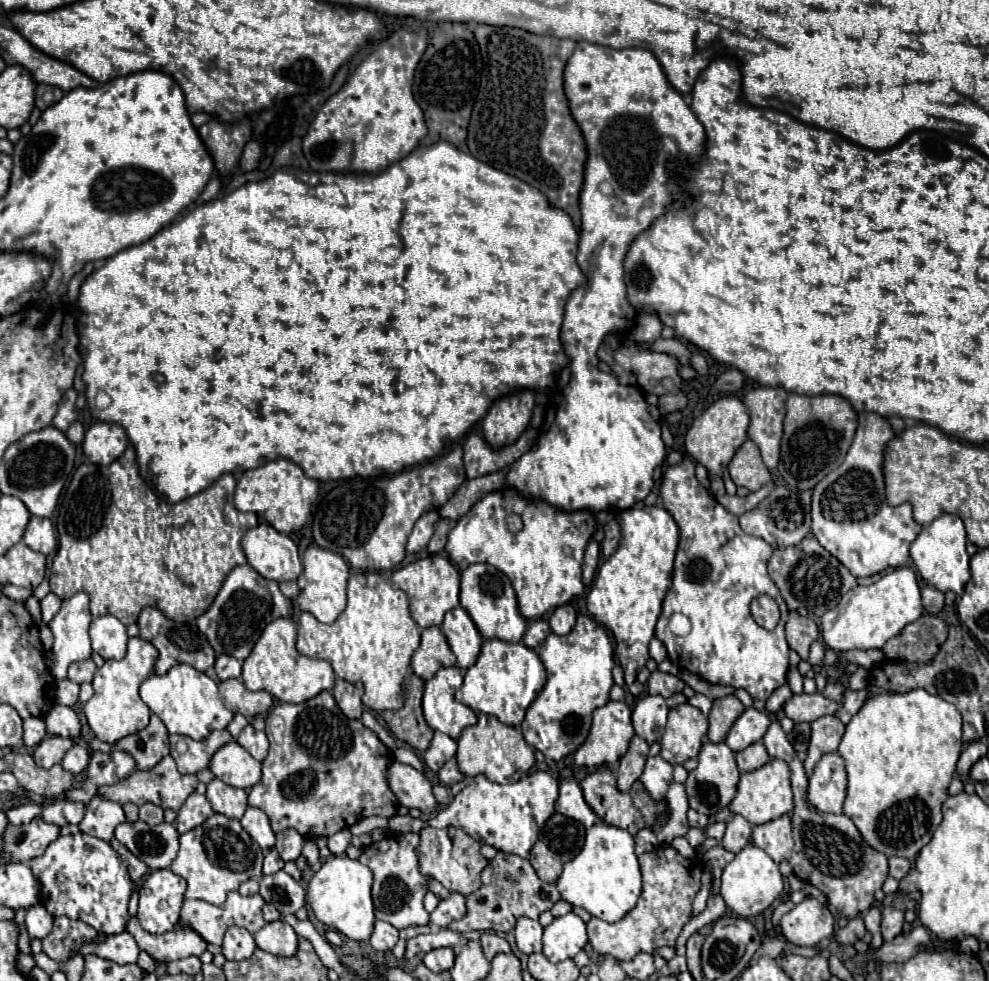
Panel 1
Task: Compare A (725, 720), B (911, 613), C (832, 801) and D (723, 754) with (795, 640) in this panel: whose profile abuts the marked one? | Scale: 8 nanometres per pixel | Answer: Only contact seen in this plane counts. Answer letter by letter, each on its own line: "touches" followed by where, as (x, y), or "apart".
A: apart
B: touches (819, 629)
C: apart
D: apart

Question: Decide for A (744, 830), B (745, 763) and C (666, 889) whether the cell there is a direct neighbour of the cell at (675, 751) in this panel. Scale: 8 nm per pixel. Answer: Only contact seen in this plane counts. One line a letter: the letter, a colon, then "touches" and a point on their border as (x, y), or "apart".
A: apart
B: apart
C: apart

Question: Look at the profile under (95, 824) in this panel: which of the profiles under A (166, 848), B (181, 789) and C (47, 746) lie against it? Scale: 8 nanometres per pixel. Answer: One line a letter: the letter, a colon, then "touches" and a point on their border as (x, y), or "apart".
A: touches (116, 827)
B: touches (109, 799)
C: apart

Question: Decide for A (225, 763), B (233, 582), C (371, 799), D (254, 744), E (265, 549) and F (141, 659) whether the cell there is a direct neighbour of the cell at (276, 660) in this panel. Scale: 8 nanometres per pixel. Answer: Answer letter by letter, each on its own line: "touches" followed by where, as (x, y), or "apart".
A: apart
B: touches (261, 633)
C: touches (307, 699)
D: apart
E: apart
F: apart

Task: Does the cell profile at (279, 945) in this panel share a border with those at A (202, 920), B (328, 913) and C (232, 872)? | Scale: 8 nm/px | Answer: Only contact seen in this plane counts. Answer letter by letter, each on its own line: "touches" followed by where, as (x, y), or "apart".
A: touches (259, 929)
B: apart
C: apart

